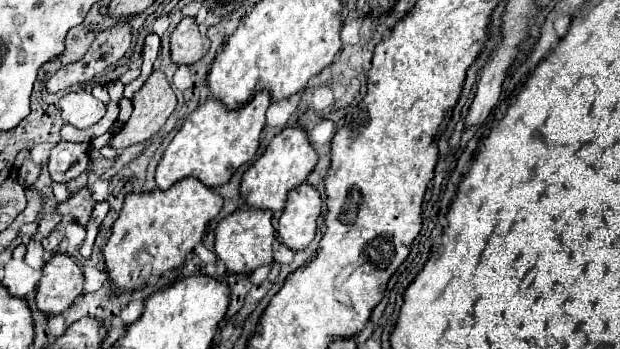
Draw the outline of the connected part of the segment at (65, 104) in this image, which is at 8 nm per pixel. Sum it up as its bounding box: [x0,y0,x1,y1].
[61,88,107,128]

